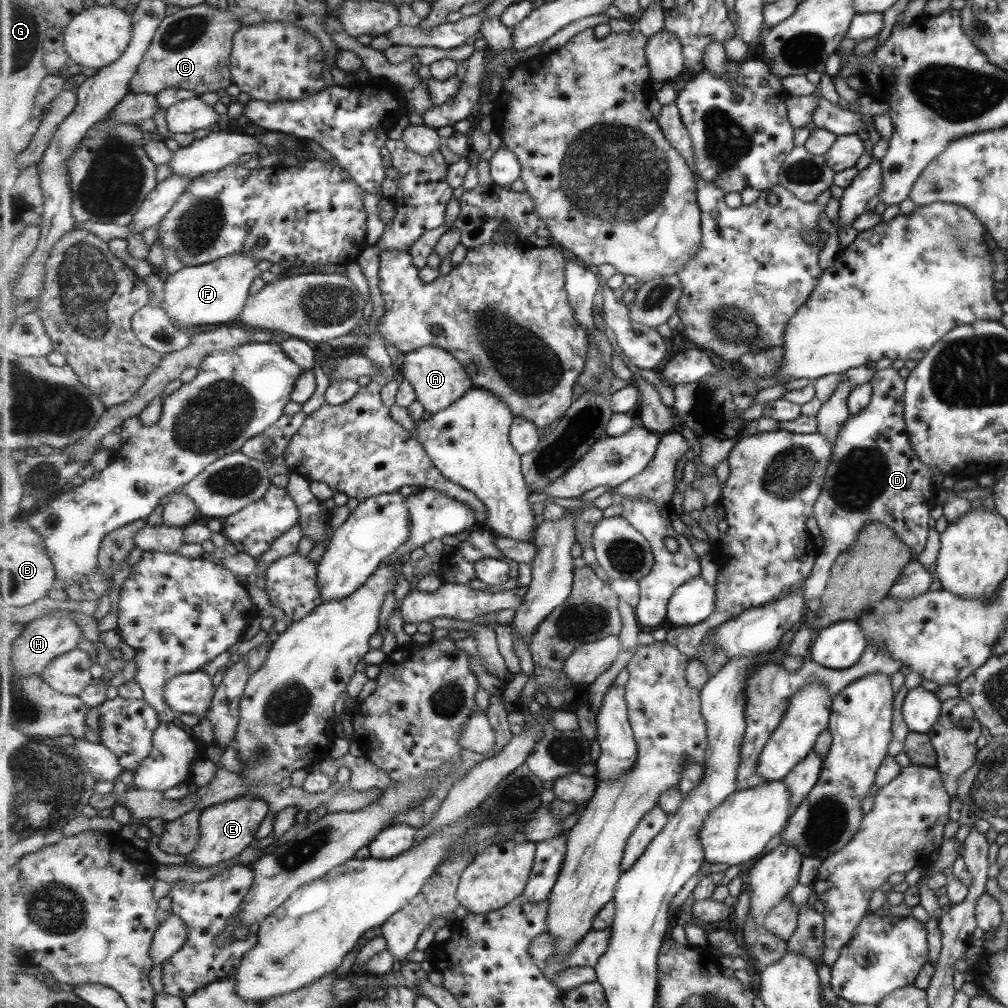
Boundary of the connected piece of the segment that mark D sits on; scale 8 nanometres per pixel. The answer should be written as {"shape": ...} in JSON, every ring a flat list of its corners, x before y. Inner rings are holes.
{"shape":[[887,367,874,369,868,380,872,388,868,405,855,416,850,417,841,427,840,434,837,435,836,444,832,445,831,462,828,464,828,471,824,475,824,485,821,493,817,496,816,504,813,505,813,518,819,527,823,545,820,556,817,556,816,564,812,567,809,576,804,580,804,606,802,623,803,625,796,632,793,641,787,651,791,656,807,657,811,646,811,630,807,627,810,618,809,600,820,598,821,593,827,586,832,564,841,552,847,550,849,546,855,544,858,532,867,522,881,522,888,528,896,532,896,536,904,542,911,550,912,554,919,554,924,549,928,536,929,526,927,522,927,506,931,508,931,468,917,458,912,452,911,441,908,439,907,427,903,418,903,380,897,376,897,370]]}

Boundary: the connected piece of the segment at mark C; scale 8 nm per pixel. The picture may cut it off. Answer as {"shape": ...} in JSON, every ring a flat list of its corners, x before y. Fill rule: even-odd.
{"shape":[[209,4,182,8,167,16,159,26,155,40,149,47,137,75,131,80,133,93,157,95,169,88,194,90,198,95,205,92,222,93,232,81,231,58,234,37,243,24,230,11,221,12]]}

